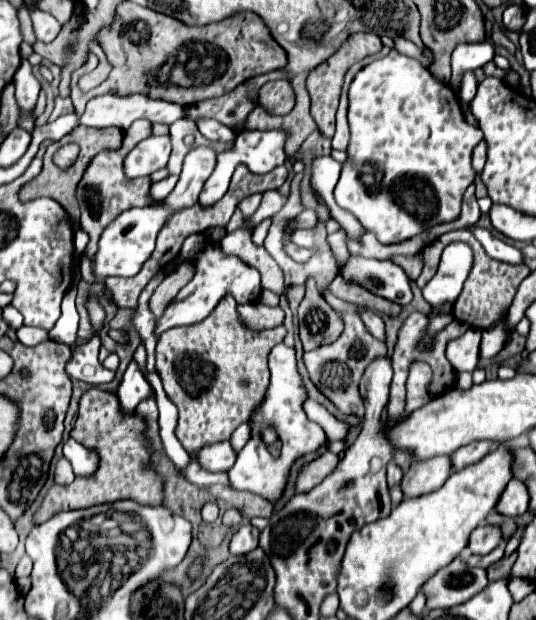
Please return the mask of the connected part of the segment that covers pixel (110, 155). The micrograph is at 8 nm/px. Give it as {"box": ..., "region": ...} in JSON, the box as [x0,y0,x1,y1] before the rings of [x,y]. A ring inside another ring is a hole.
{"box":[77,120,155,258],"region":[[[135,120],[123,136],[123,146],[119,150],[101,150],[97,156],[93,156],[93,160],[85,168],[81,182],[77,184],[77,200],[79,200],[79,208],[81,208],[79,224],[81,224],[81,230],[89,234],[89,244],[85,250],[85,254],[89,258],[93,258],[93,254],[97,252],[97,240],[99,240],[105,224],[109,224],[109,220],[113,220],[113,216],[119,216],[127,208],[145,206],[145,204],[155,202],[149,198],[149,186],[151,186],[149,178],[131,180],[123,174],[123,158],[147,136],[151,136],[151,124],[147,120]]]}

